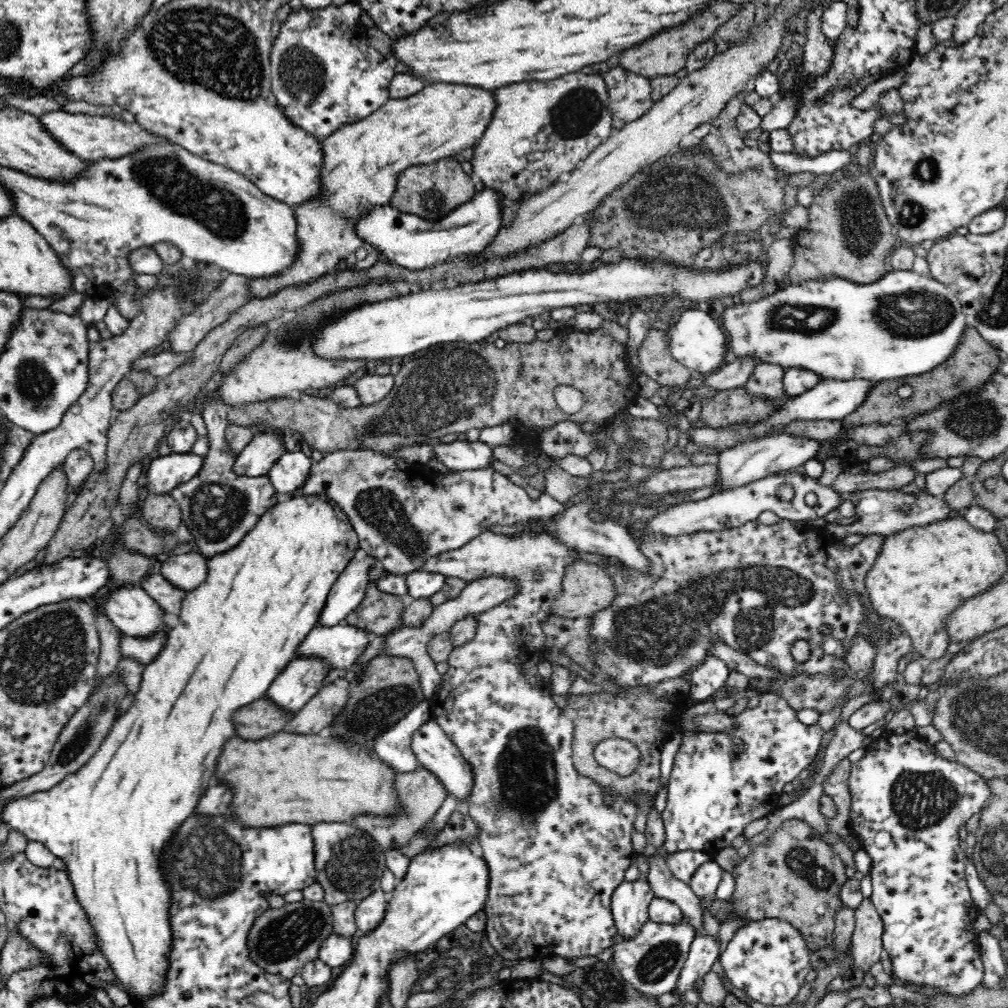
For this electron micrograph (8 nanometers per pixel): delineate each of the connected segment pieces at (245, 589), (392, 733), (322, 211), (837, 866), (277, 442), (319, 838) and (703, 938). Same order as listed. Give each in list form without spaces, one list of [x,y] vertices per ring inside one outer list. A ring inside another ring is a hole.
[[[324,494],[289,496],[281,498],[278,503],[268,508],[260,520],[256,522],[242,540],[234,548],[222,554],[208,557],[206,560],[206,580],[194,590],[188,591],[182,598],[178,616],[167,632],[163,652],[160,652],[156,662],[148,664],[142,674],[140,692],[136,694],[125,713],[117,718],[110,732],[104,737],[98,750],[92,758],[79,768],[74,774],[68,775],[62,782],[48,792],[32,794],[28,798],[12,799],[1,812],[3,822],[11,829],[20,831],[30,841],[38,841],[55,856],[60,858],[66,866],[68,879],[76,893],[80,907],[86,911],[88,923],[92,928],[92,941],[102,957],[110,963],[114,976],[118,979],[118,986],[123,990],[130,1002],[145,1003],[163,993],[167,983],[169,969],[169,952],[173,943],[172,924],[170,924],[169,908],[173,899],[173,892],[169,885],[168,876],[164,867],[167,846],[173,842],[183,822],[194,813],[194,808],[200,798],[207,792],[216,772],[216,760],[220,756],[220,748],[226,740],[236,737],[232,725],[233,715],[239,708],[265,697],[270,684],[280,675],[286,666],[295,658],[298,644],[303,642],[306,635],[319,624],[319,618],[325,607],[328,593],[332,585],[347,567],[352,557],[359,554],[359,536],[351,525],[351,520],[333,500]]]
[[[425,700],[409,709],[409,713],[394,726],[376,738],[374,750],[394,774],[406,774],[419,767],[414,751],[411,749],[412,736],[431,719],[430,701]]]
[[[432,83],[426,84],[416,94],[401,98],[388,99],[382,107],[370,116],[347,124],[334,131],[322,142],[324,164],[322,167],[322,196],[316,200],[306,201],[302,206],[294,206],[296,214],[298,237],[300,237],[300,255],[297,261],[283,273],[258,279],[249,277],[249,292],[256,298],[266,298],[284,286],[305,284],[316,280],[318,276],[326,276],[340,270],[363,270],[381,261],[376,248],[365,244],[352,227],[357,217],[360,217],[369,207],[389,205],[395,192],[395,181],[404,171],[416,165],[435,163],[440,159],[453,158],[458,152],[473,148],[484,136],[488,124],[496,108],[496,97],[493,91],[472,88],[464,84]]]
[[[798,819],[784,820],[776,830],[762,843],[754,845],[747,856],[732,866],[734,877],[734,892],[725,902],[729,904],[729,913],[736,917],[749,918],[751,921],[772,918],[782,919],[792,923],[802,934],[807,947],[818,950],[832,944],[835,935],[835,916],[838,908],[843,905],[840,889],[846,882],[845,864],[830,844],[822,839],[822,835],[806,822]]]
[[[267,432],[257,433],[251,436],[245,448],[235,456],[232,471],[236,476],[264,476],[269,468],[285,454],[286,448],[282,438]]]
[[[321,822],[312,826],[315,852],[316,882],[324,889],[324,900],[333,906],[348,900],[361,901],[380,889],[386,868],[385,850],[370,834],[356,829],[348,822]]]
[[[697,935],[690,945],[688,958],[677,980],[678,992],[687,996],[687,991],[701,976],[708,974],[720,954],[720,937],[718,935]]]

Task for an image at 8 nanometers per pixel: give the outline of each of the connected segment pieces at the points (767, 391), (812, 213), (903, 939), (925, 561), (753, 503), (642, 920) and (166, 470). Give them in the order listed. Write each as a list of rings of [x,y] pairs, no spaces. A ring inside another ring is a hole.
[[[757,364],[748,376],[744,389],[750,397],[774,402],[785,396],[782,384],[784,368],[774,364]]]
[[[862,169],[858,176],[829,182],[815,195],[809,210],[809,222],[795,230],[791,240],[794,264],[786,277],[793,284],[835,274],[852,282],[870,284],[887,272],[888,259],[901,244],[884,209],[884,203],[872,170]]]
[[[885,729],[880,736],[875,738],[868,747],[862,758],[851,763],[850,776],[848,776],[849,799],[850,803],[850,830],[851,834],[858,840],[861,848],[867,852],[871,858],[869,874],[871,875],[872,893],[871,899],[875,904],[884,923],[883,948],[886,950],[892,964],[893,977],[904,980],[904,984],[926,984],[930,988],[937,988],[946,994],[968,994],[974,990],[980,982],[983,982],[984,967],[980,961],[978,936],[975,932],[974,919],[980,914],[975,910],[975,904],[969,886],[966,885],[966,874],[964,873],[964,850],[960,848],[960,837],[958,830],[966,824],[966,820],[980,812],[982,806],[986,806],[991,799],[991,791],[988,783],[972,769],[965,767],[957,761],[938,756],[932,746],[920,739],[916,732],[910,730],[905,734]],[[878,832],[888,832],[890,834],[890,844],[884,848],[877,848],[874,844],[874,834]]]
[[[954,513],[926,526],[912,526],[884,536],[882,548],[872,568],[866,572],[864,587],[872,610],[882,617],[895,620],[910,637],[913,651],[920,657],[934,661],[947,654],[948,633],[944,627],[944,616],[950,614],[962,600],[990,588],[1004,572],[1006,554],[1000,540],[991,532],[974,528],[960,513]]]
[[[786,471],[786,474],[768,475],[744,486],[724,489],[699,501],[681,502],[681,505],[648,520],[643,530],[647,530],[647,534],[651,532],[651,534],[663,534],[664,536],[666,534],[678,536],[678,534],[688,534],[688,532],[698,532],[698,530],[726,530],[728,528],[738,528],[748,521],[756,520],[763,510],[774,512],[780,519],[806,524],[819,518],[826,520],[825,517],[832,511],[838,511],[842,503],[843,499],[839,492],[818,484],[817,479],[813,479],[806,474]],[[785,484],[790,484],[794,491],[793,497],[788,501],[782,500],[776,495],[778,488]],[[808,492],[814,492],[816,495],[815,505],[810,506],[806,503]]]
[[[641,851],[636,858],[639,877],[632,882],[624,881],[613,892],[611,911],[622,941],[636,938],[648,920],[648,906],[655,897],[655,892],[648,882],[650,871],[649,855]]]
[[[171,453],[152,459],[145,469],[145,492],[164,494],[195,477],[203,467],[204,458],[190,453]]]

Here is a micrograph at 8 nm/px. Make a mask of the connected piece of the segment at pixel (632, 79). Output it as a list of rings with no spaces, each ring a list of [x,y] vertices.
[[[619,64],[608,68],[601,76],[609,90],[611,121],[615,132],[619,131],[625,124],[638,120],[655,103],[650,97],[650,92],[652,92],[650,78],[630,72]]]

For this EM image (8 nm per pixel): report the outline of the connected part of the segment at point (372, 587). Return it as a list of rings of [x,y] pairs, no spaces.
[[[370,582],[360,606],[350,612],[342,623],[375,636],[388,634],[394,628],[400,628],[405,599],[380,591],[374,582]]]

